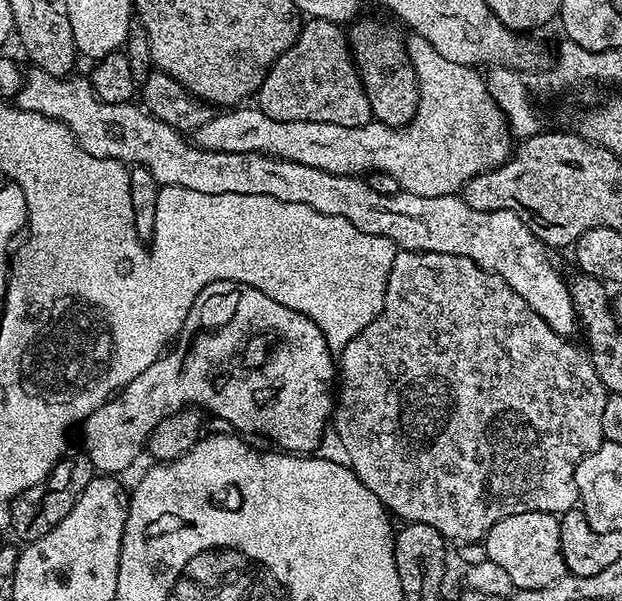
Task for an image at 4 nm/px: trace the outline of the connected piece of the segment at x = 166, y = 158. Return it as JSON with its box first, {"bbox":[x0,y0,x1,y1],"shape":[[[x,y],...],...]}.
{"bbox":[18,68,578,338],"shape":[[[32,68],[27,73],[20,87],[18,95],[18,104],[21,108],[27,108],[29,112],[34,114],[42,114],[50,116],[54,122],[67,124],[68,129],[76,136],[78,146],[82,146],[86,150],[86,154],[94,154],[95,156],[103,156],[105,158],[115,158],[125,166],[140,165],[147,168],[150,174],[157,182],[162,182],[165,188],[196,188],[198,194],[258,194],[259,196],[275,196],[278,202],[294,202],[295,204],[308,204],[310,210],[318,210],[324,212],[327,216],[337,216],[343,220],[348,220],[357,228],[366,234],[378,234],[382,238],[390,238],[390,242],[396,244],[397,249],[405,252],[433,252],[434,254],[458,254],[462,258],[470,258],[470,262],[474,262],[478,266],[482,266],[482,270],[486,270],[490,274],[498,274],[498,278],[502,278],[506,282],[506,286],[510,286],[510,290],[514,290],[514,294],[518,294],[525,300],[526,306],[530,306],[530,310],[534,310],[534,314],[538,314],[538,318],[542,318],[542,322],[546,322],[546,326],[550,326],[550,330],[554,330],[559,336],[565,338],[575,337],[578,332],[578,321],[576,319],[576,307],[574,306],[574,298],[569,281],[564,280],[562,273],[556,269],[556,264],[552,261],[553,253],[548,245],[543,244],[536,235],[530,230],[530,226],[526,226],[526,222],[522,222],[522,218],[518,218],[518,214],[514,214],[510,210],[494,210],[487,212],[486,210],[474,210],[474,206],[470,206],[459,195],[455,196],[439,196],[438,198],[422,198],[418,194],[410,194],[401,191],[398,194],[378,194],[378,190],[370,190],[367,179],[357,178],[354,176],[343,176],[342,174],[330,174],[322,170],[314,170],[314,166],[304,166],[302,164],[291,164],[288,160],[283,160],[277,156],[261,156],[258,152],[247,152],[246,154],[230,154],[229,152],[219,152],[218,150],[206,150],[205,148],[197,148],[191,139],[182,138],[181,133],[173,132],[170,126],[166,126],[162,122],[158,122],[158,118],[148,115],[143,107],[125,106],[123,104],[115,104],[114,102],[102,102],[98,98],[98,94],[92,92],[91,83],[86,82],[79,74],[70,76],[51,76],[46,74],[46,70],[41,68]]]}

